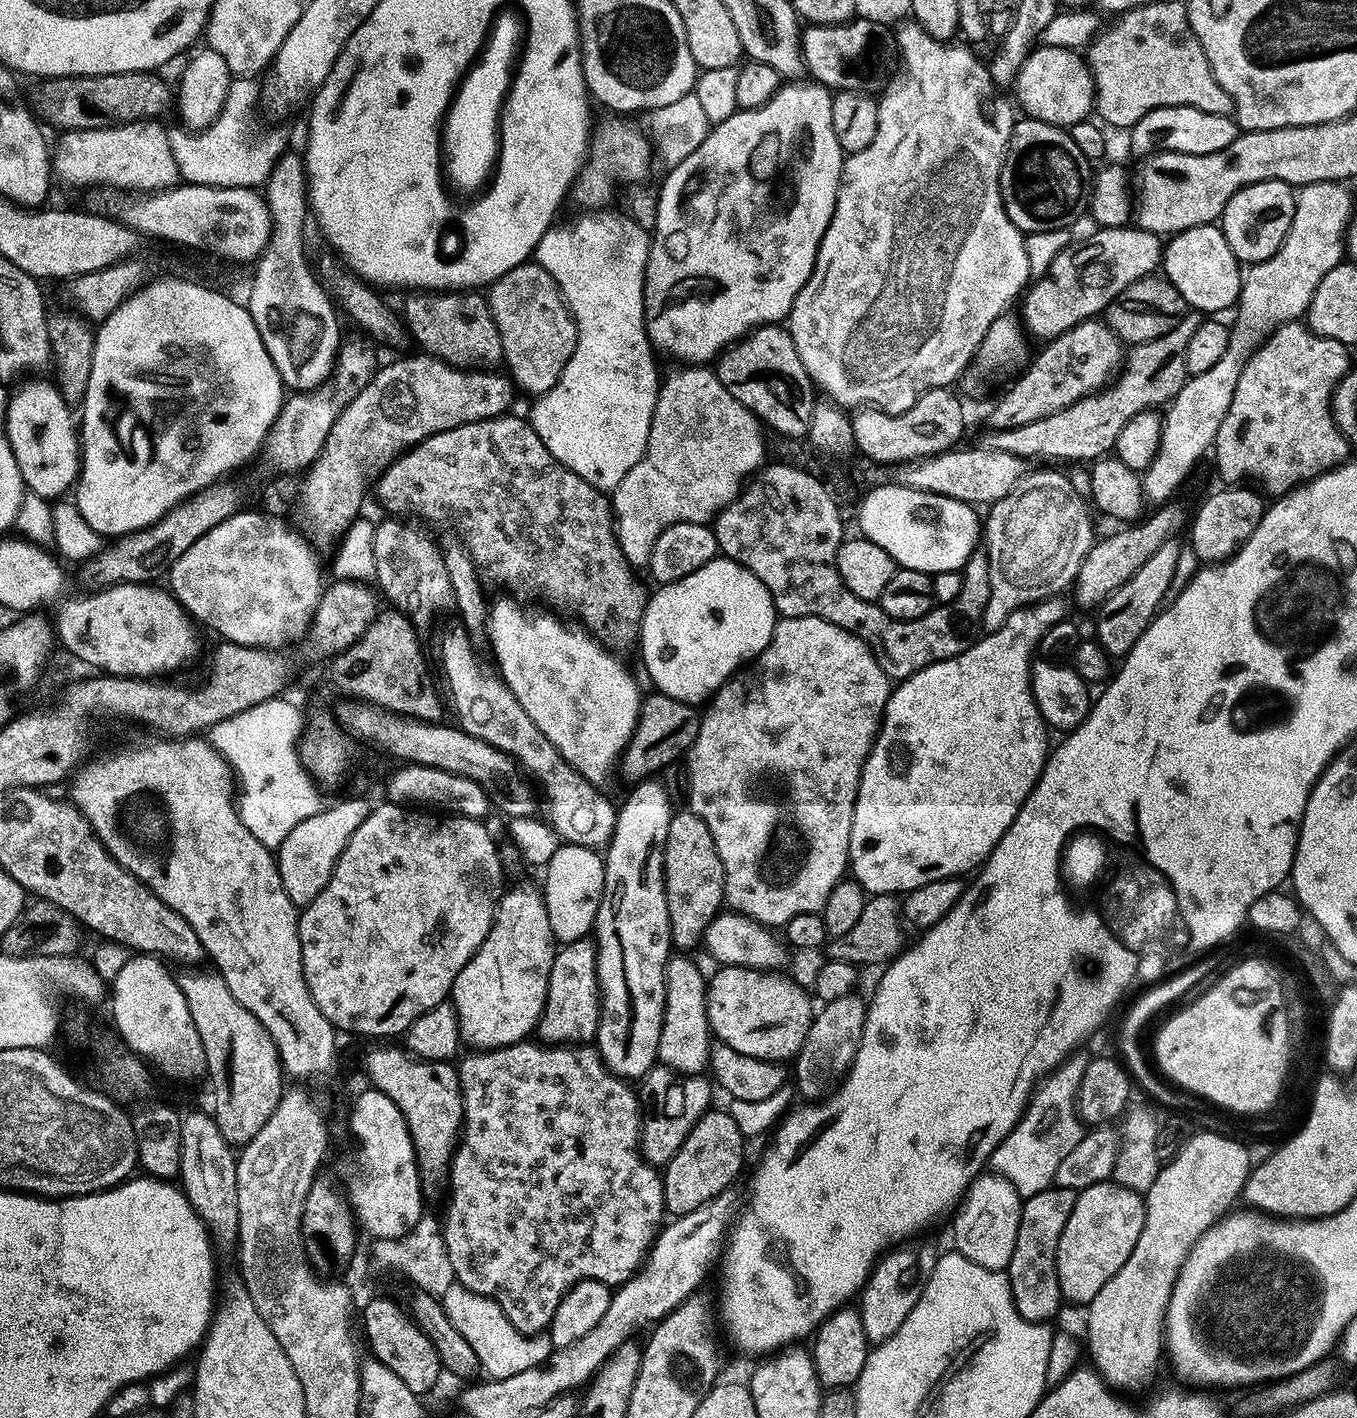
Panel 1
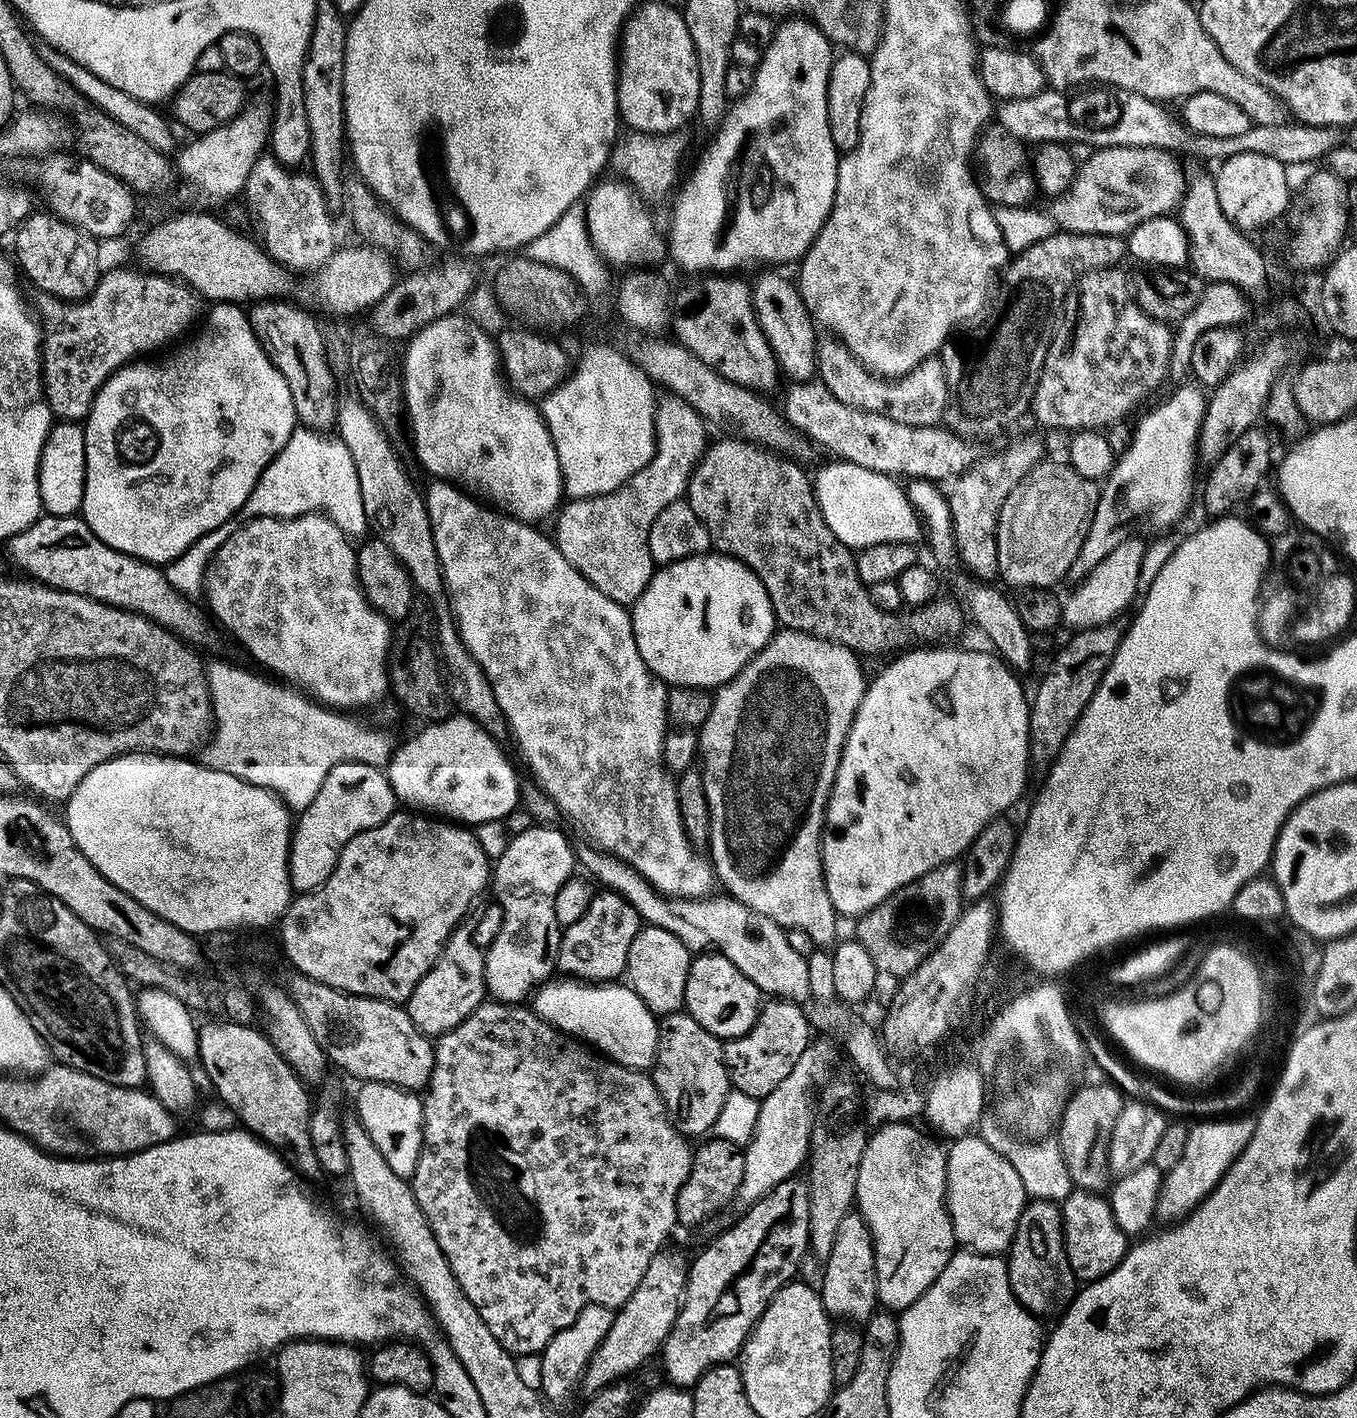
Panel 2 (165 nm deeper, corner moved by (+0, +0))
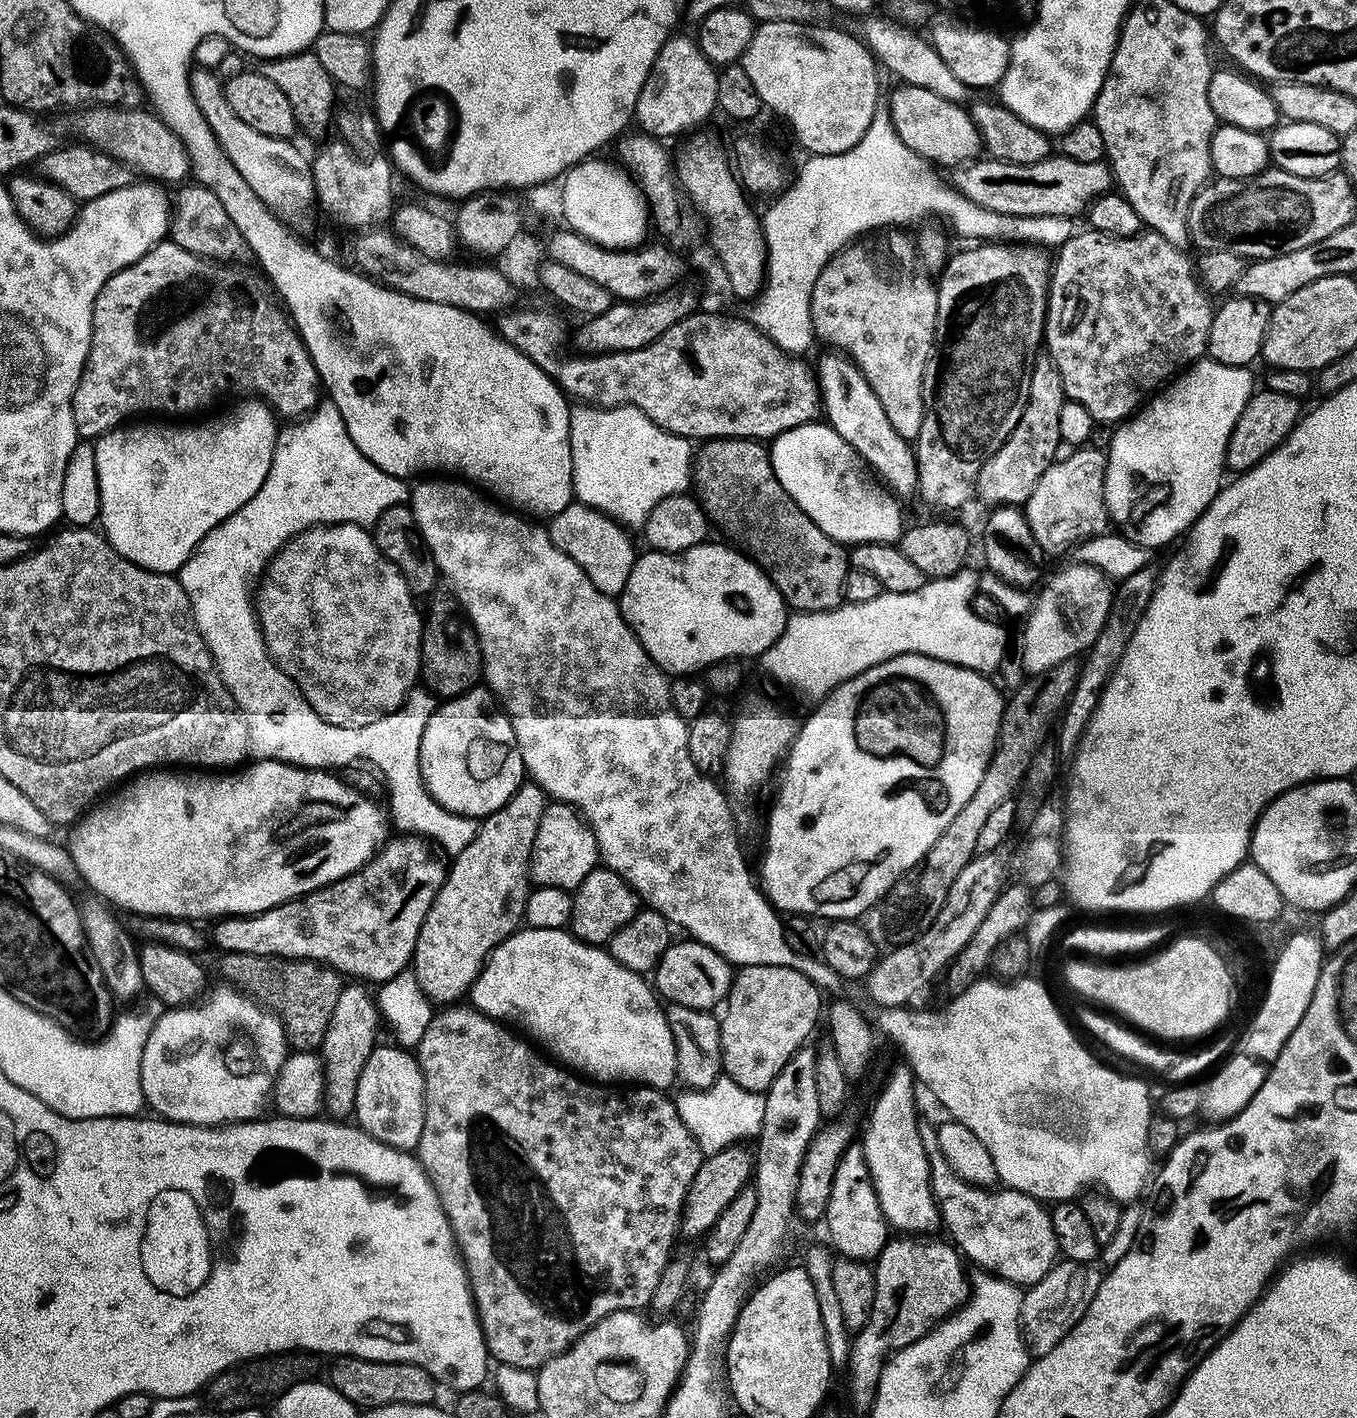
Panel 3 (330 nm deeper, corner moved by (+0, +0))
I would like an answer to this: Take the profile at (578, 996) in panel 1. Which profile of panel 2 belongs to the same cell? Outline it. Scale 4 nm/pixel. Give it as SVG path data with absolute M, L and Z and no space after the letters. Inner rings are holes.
M609 890L597 891L586 914L561 931L560 949L556 955L559 971L565 977L593 984L619 981L628 970L630 942L634 942L641 927L638 911L626 898Z

